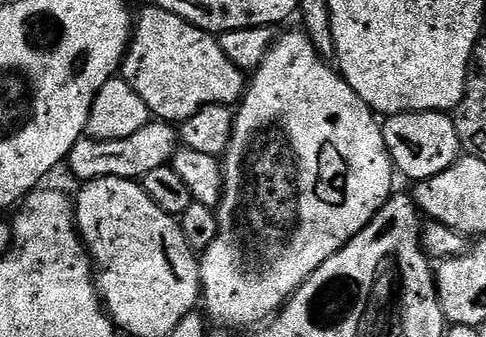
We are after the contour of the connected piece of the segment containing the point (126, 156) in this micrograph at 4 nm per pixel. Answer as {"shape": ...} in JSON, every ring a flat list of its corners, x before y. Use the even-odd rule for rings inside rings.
{"shape":[[152,118,146,126,142,126,142,130,130,134,130,138,80,139,70,150,66,168,69,168,80,179,80,182,98,178,122,178,140,182,146,174,150,174,150,170,169,167,179,147,181,143,177,125,167,120]]}

